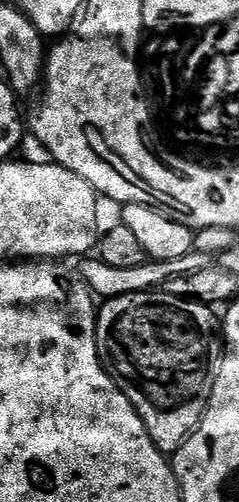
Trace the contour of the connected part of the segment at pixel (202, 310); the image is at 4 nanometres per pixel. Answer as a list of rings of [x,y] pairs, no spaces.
[[[149,292],[147,294],[131,294],[130,296],[109,298],[99,307],[96,315],[96,347],[98,348],[100,362],[104,366],[105,372],[115,380],[118,389],[126,395],[130,400],[130,404],[138,412],[138,416],[146,424],[146,432],[150,436],[150,440],[154,440],[154,444],[165,456],[175,456],[182,448],[182,444],[186,444],[188,437],[196,431],[198,423],[204,419],[204,409],[208,407],[208,401],[212,395],[212,383],[214,381],[212,349],[215,348],[216,342],[218,346],[218,314],[216,318],[216,313],[217,311],[213,307],[203,302],[198,302],[190,298],[170,296],[163,292]]]

